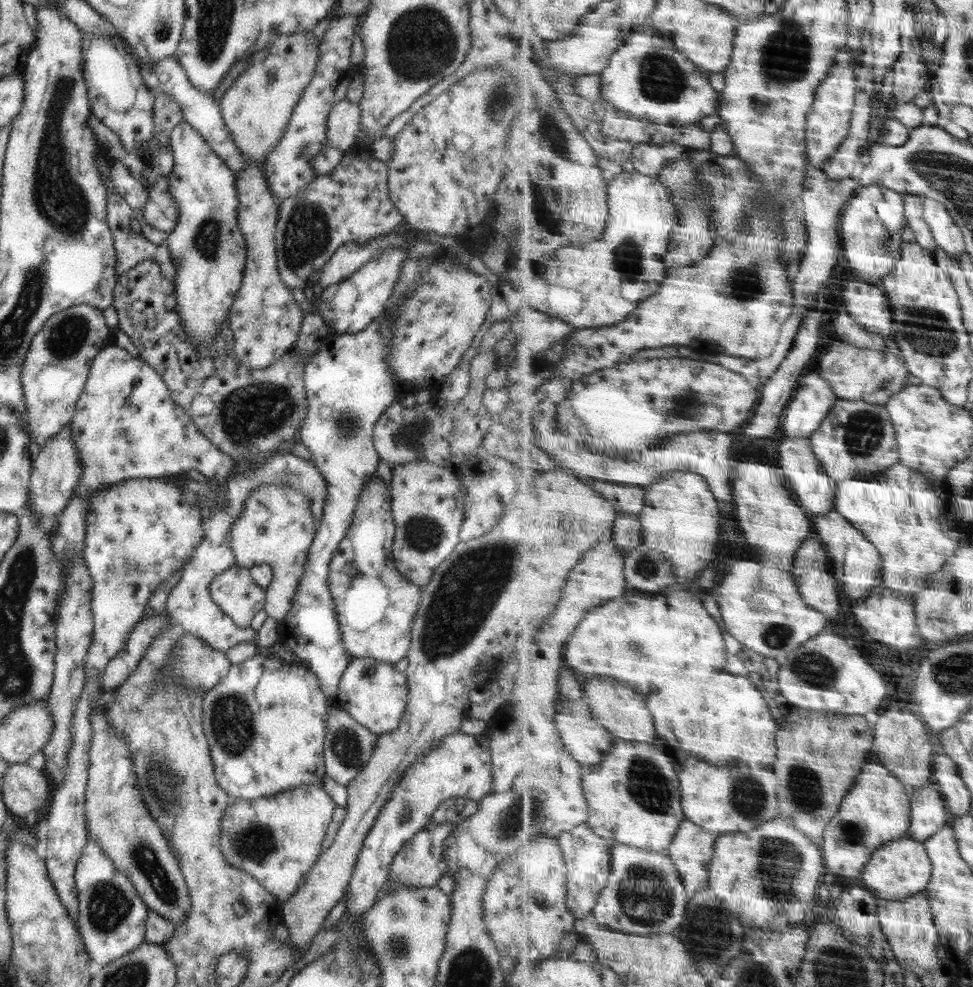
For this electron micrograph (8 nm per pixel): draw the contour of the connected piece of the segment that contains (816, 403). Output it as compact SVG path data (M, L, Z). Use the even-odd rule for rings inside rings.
M819 369L806 374L808 376L801 379L802 384L799 383L796 394L789 403L784 430L790 437L813 439L812 434L816 434L822 422L829 417L839 396L833 384Z

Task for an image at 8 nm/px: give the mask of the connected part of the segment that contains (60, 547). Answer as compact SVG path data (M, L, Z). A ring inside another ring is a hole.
M110 344L95 354L95 357L91 360L90 372L87 376L82 394L78 398L74 416L71 420L71 440L75 442L75 447L78 449L79 460L81 460L82 476L79 478L78 486L74 491L74 496L70 498L68 506L62 510L60 516L56 516L54 520L58 520L58 528L56 528L55 539L56 542L55 552L56 559L60 563L61 578L64 578L69 574L70 565L72 565L72 557L76 553L80 553L84 549L84 539L86 535L86 513L88 513L88 504L86 501L90 499L92 492L102 491L110 485L114 485L115 482L126 481L129 479L149 478L149 479L160 479L170 478L172 475L180 475L183 472L190 470L198 470L200 474L203 474L209 479L214 487L222 489L227 484L227 478L235 469L235 461L232 460L227 454L224 454L220 449L215 447L208 438L206 438L198 429L197 426L192 422L192 419L185 413L185 410L178 406L175 401L172 400L170 391L168 390L167 384L162 380L162 377L151 367L148 366L140 357L134 357L128 353L124 348L116 344Z

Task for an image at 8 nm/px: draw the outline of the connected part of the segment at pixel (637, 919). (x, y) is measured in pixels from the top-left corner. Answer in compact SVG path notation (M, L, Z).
M619 844L613 848L613 873L593 915L605 927L628 934L674 933L686 920L688 896L681 870L670 852Z

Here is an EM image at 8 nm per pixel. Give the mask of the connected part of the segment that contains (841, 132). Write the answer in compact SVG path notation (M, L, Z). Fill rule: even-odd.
M836 64L834 70L830 72L830 78L826 78L824 84L816 90L816 102L806 120L805 141L808 142L811 161L818 167L834 157L834 154L838 154L838 150L846 144L845 140L853 125L853 112L857 108L856 96L860 93L856 75L852 68Z

